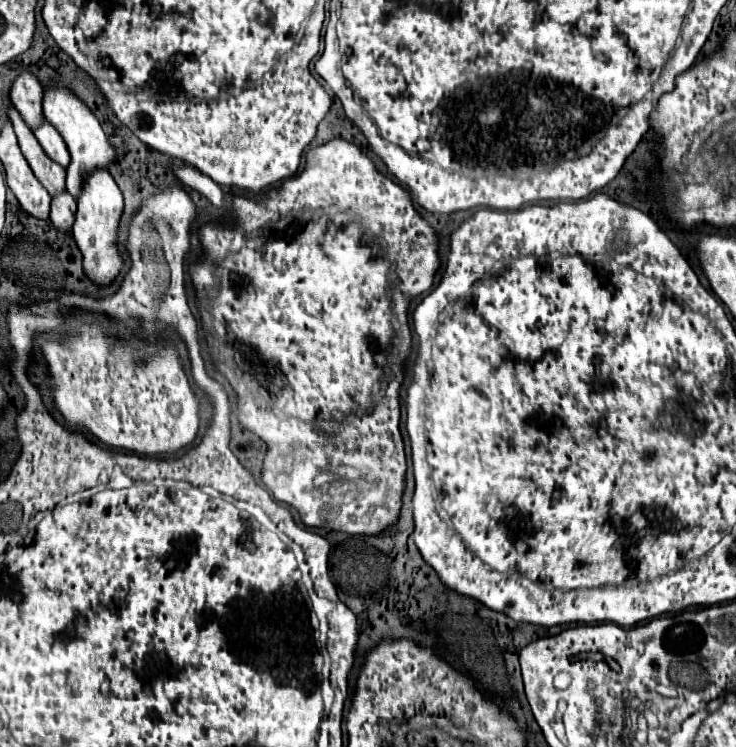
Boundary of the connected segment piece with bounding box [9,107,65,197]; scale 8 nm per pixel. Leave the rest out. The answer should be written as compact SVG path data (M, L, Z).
M15 107L9 109L9 119L11 119L15 135L19 139L21 151L23 151L29 167L33 169L35 177L39 179L39 183L47 189L47 193L51 197L63 193L65 191L65 185L63 185L63 181L65 181L65 169L61 165L55 165L53 161L47 159L47 155L43 153L43 147L39 145L39 141L35 139L35 135L23 123L23 119L19 117L19 113L15 113Z

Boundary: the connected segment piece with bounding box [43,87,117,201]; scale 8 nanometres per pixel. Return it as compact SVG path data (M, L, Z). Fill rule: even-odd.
M47 87L45 99L43 99L43 111L45 111L47 121L63 137L63 141L71 153L71 165L67 167L67 191L77 201L87 175L91 175L95 169L109 169L109 165L115 163L115 157L117 157L115 147L109 143L97 117L71 91L61 89L61 87Z

